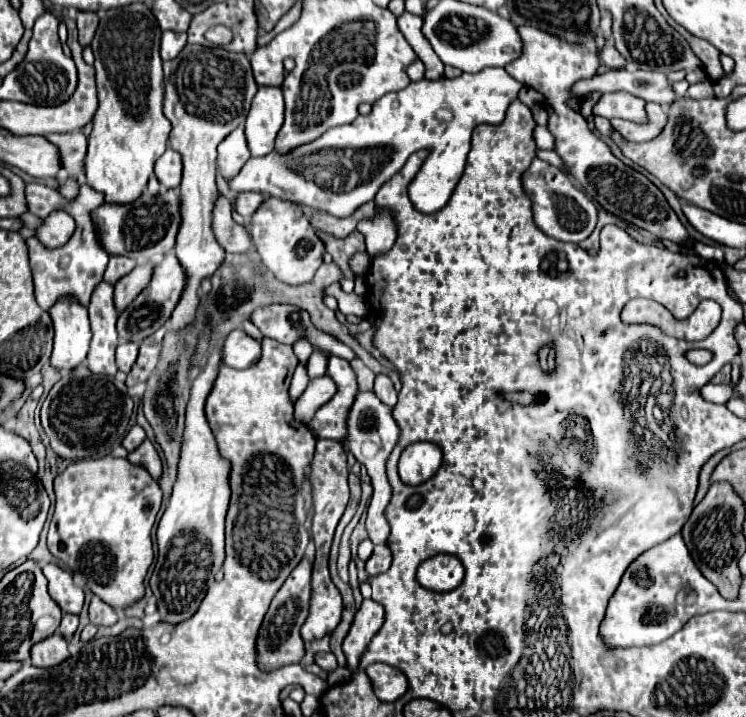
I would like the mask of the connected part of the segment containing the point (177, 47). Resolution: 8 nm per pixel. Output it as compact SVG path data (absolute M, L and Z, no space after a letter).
M163 32L161 38L161 58L163 60L173 60L177 54L183 50L187 40L187 34L173 34L173 32Z

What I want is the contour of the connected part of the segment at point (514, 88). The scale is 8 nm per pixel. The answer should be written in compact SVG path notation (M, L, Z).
M505 68L461 74L453 80L423 78L411 82L405 90L379 98L367 116L327 130L317 142L309 142L309 146L301 146L293 154L279 156L271 152L261 158L249 158L239 174L229 180L229 190L251 190L265 196L289 198L335 218L347 218L359 206L371 202L379 188L403 168L413 152L429 148L429 158L409 184L409 198L415 210L425 214L437 212L447 204L463 174L473 128L483 122L503 122L505 110L517 98L519 90L521 84Z

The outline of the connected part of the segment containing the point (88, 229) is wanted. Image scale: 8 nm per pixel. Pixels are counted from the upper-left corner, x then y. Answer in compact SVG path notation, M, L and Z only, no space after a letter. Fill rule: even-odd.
M29 182L25 184L25 200L27 202L53 202L53 206L61 206L75 216L77 220L77 230L71 236L71 240L57 248L57 250L45 250L45 246L41 246L41 242L35 242L33 238L27 238L27 250L29 250L29 266L31 266L31 274L33 274L33 284L35 284L35 300L37 304L47 310L59 296L63 294L71 294L77 296L81 304L89 304L89 294L93 292L93 286L97 282L103 280L103 272L107 266L107 252L101 248L101 242L97 242L99 234L97 228L93 226L93 218L91 212L101 206L105 202L103 194L89 188L89 184L81 186L79 196L73 202L63 202L63 198L57 196L57 192L45 184L37 184L37 182Z

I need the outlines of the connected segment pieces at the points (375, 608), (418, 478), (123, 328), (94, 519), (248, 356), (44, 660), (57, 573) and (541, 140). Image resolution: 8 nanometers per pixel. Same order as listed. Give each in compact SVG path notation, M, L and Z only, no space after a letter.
M363 600L361 608L357 610L353 624L343 640L343 652L345 652L345 658L351 670L357 670L361 650L365 650L365 646L369 644L369 638L373 638L373 634L381 628L383 614L385 612L381 604L373 600Z
M415 442L407 446L399 460L399 474L405 484L421 484L429 480L441 466L441 450L429 442Z
M167 254L159 264L153 266L153 276L151 276L151 282L147 284L147 288L143 288L139 292L139 296L129 304L129 308L125 308L119 314L119 320L117 320L119 338L125 342L141 344L149 334L153 334L157 328L161 328L167 318L171 318L177 302L181 300L185 286L187 286L185 268L181 266L181 262L177 260L175 254Z
M83 458L71 462L61 474L57 474L55 496L55 512L47 534L49 552L73 574L83 574L87 578L85 586L113 608L127 608L143 598L143 580L153 562L151 528L163 498L163 492L151 474L143 466L131 464L127 458Z
M233 330L223 342L221 362L231 368L249 368L261 356L261 344L243 330Z
M59 632L45 638L43 642L37 642L31 648L31 664L37 668L53 668L69 658L67 640L61 638Z
M45 564L43 574L49 580L49 594L61 606L61 612L79 614L83 608L83 590L73 582L73 576L57 564Z
M535 126L533 136L535 136L533 140L535 140L537 148L545 148L545 150L553 148L553 136L551 136L551 132L545 126Z

